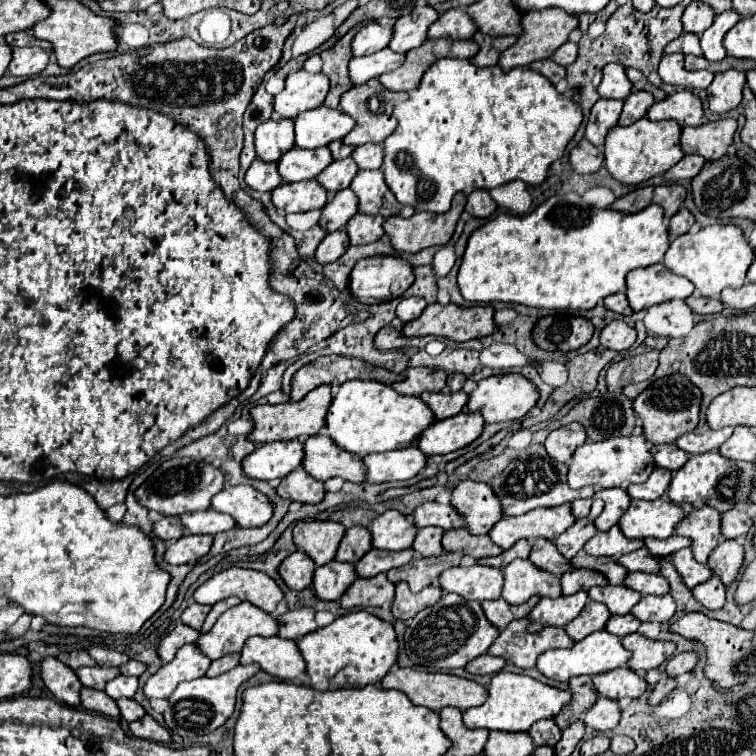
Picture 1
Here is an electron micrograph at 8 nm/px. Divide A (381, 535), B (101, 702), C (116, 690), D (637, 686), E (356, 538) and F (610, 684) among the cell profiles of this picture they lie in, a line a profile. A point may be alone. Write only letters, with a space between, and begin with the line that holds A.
A
B
C
D F
E

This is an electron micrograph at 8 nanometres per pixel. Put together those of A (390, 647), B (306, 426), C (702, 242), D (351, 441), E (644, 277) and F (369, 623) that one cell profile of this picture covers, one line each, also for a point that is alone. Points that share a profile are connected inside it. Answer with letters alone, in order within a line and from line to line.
A F
B
C
D
E

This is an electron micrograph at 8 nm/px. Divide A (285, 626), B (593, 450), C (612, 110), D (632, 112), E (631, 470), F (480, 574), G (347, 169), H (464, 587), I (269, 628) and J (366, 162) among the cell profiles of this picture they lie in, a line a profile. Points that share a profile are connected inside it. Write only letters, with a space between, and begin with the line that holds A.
A
B E
C
D
F H
G
I
J

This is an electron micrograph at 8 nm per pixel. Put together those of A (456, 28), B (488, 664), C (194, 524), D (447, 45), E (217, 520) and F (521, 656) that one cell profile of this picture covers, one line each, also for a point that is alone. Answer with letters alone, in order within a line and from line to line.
A
B
C E
D
F

